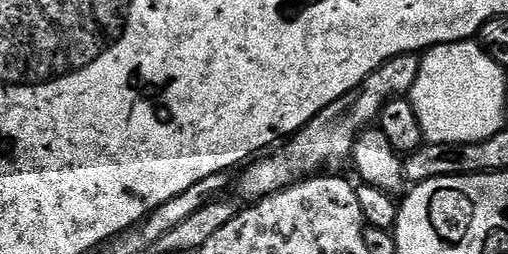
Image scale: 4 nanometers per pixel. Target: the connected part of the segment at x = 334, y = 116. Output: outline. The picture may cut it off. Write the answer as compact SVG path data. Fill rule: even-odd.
M405 53L402 57L393 57L383 63L374 73L367 75L367 79L363 79L360 87L352 89L346 97L328 105L323 112L316 113L299 132L273 151L278 153L270 152L265 155L270 157L262 156L257 159L262 161L254 160L238 181L236 178L235 189L237 185L238 191L246 197L246 202L256 203L262 197L280 193L310 175L320 174L324 170L321 168L331 161L337 161L340 157L348 158L359 134L364 133L380 118L381 108L398 95L408 95L412 91L420 66L421 57L415 53Z

